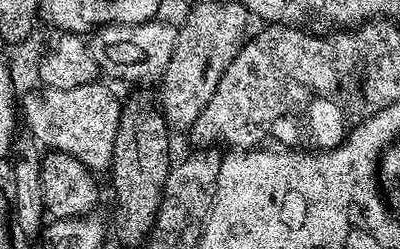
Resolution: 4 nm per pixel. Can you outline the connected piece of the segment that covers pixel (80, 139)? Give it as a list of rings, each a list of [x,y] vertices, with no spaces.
[[[93,82],[76,85],[73,89],[54,89],[37,86],[22,96],[22,120],[45,149],[65,152],[78,158],[88,169],[107,169],[114,154],[114,138],[120,122],[122,100],[106,85]]]

